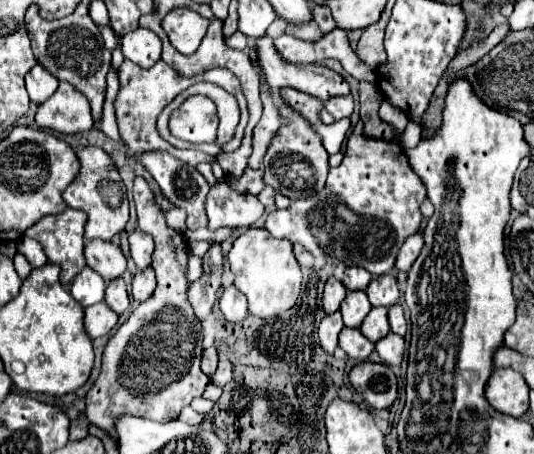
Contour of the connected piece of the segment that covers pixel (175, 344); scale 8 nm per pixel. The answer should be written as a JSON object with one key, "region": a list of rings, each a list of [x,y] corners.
{"region":[[[137,177],[133,185],[133,201],[137,207],[139,229],[151,233],[155,239],[153,263],[157,275],[157,289],[153,295],[139,303],[129,319],[115,331],[103,351],[101,375],[85,397],[85,417],[97,427],[111,433],[113,417],[131,413],[147,417],[151,421],[173,421],[181,409],[191,405],[195,397],[201,397],[209,377],[201,371],[201,323],[193,317],[193,309],[187,301],[185,265],[187,243],[183,235],[169,229],[163,211],[155,205],[153,193],[145,179]]]}

